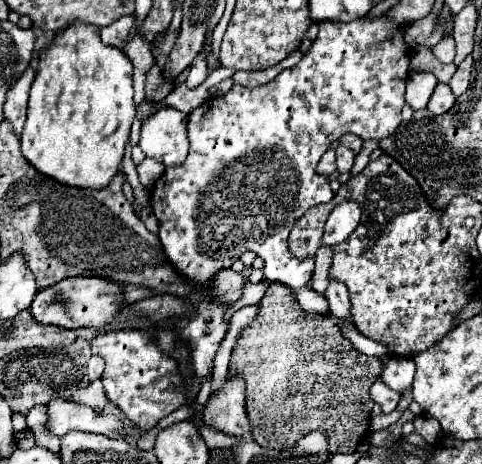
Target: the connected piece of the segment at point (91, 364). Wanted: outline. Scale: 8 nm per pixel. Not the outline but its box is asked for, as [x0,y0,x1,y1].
[88,355,104,379]

